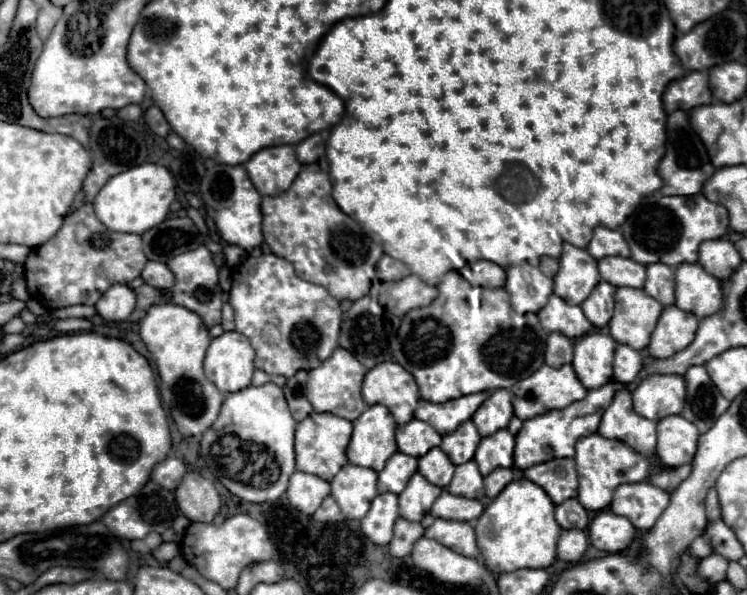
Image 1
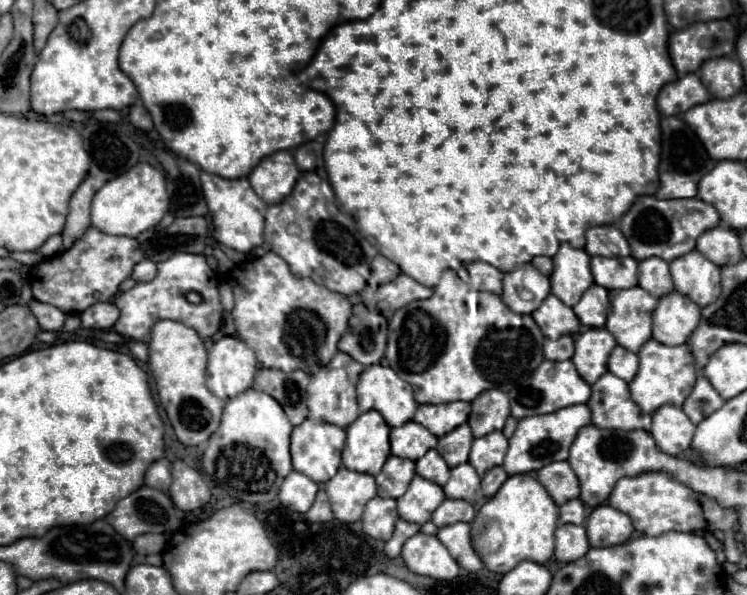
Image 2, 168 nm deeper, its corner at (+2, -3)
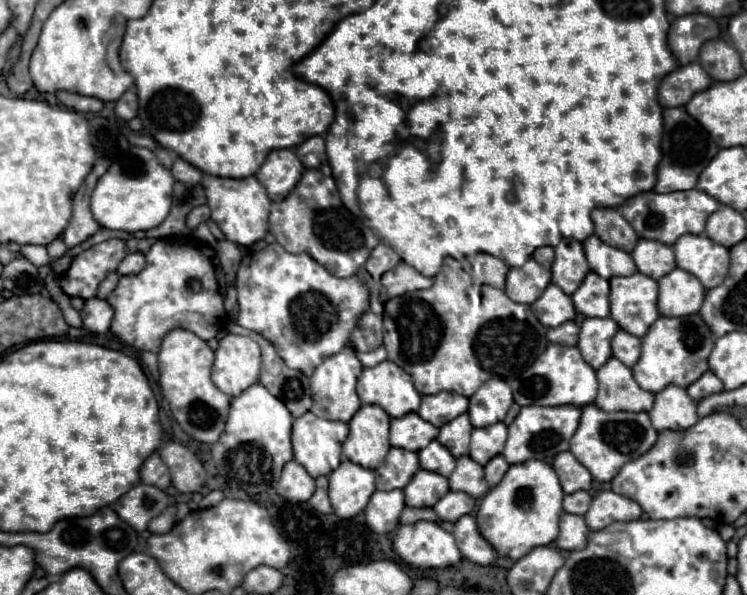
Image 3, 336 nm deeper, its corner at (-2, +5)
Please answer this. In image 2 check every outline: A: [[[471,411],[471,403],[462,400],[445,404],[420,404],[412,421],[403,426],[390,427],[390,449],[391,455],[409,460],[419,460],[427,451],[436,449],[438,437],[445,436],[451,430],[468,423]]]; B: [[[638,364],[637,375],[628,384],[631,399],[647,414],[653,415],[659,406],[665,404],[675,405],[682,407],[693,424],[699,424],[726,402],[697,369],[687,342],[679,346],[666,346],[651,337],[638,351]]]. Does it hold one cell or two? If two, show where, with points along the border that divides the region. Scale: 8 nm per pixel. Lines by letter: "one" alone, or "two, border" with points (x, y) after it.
A: two, border (412, 421), (420, 423), (437, 437)
B: two, border (700, 373), (696, 377), (691, 391), (682, 402), (682, 406)

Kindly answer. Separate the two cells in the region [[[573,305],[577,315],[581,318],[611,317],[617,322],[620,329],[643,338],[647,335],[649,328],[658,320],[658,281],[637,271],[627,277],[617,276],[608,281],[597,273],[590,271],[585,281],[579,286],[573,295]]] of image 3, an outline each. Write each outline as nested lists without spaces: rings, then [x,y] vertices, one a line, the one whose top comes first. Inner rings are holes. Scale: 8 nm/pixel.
[[[590,271],[585,281],[573,295],[573,305],[581,318],[610,317],[610,285],[609,281]]]
[[[637,271],[627,277],[608,280],[610,317],[620,329],[643,338],[658,320],[658,281]]]

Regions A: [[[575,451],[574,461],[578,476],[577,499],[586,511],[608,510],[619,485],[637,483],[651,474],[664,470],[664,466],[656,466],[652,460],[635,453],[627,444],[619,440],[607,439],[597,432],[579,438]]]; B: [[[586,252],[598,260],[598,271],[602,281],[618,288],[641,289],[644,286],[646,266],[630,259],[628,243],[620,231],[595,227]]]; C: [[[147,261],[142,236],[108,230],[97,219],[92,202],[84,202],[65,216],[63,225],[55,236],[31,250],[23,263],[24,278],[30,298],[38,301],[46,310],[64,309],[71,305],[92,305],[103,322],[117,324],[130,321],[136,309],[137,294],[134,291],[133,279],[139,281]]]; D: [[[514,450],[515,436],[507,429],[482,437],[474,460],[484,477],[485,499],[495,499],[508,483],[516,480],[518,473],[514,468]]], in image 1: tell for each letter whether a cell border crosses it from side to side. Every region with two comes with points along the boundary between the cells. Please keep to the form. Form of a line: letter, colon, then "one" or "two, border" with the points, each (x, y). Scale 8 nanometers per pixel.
A: one
B: two, border (629, 258), (627, 256), (610, 255), (603, 256), (598, 260)
C: two, border (132, 285), (124, 282), (115, 282), (98, 299), (94, 306)
D: two, border (513, 468), (495, 468), (484, 477)

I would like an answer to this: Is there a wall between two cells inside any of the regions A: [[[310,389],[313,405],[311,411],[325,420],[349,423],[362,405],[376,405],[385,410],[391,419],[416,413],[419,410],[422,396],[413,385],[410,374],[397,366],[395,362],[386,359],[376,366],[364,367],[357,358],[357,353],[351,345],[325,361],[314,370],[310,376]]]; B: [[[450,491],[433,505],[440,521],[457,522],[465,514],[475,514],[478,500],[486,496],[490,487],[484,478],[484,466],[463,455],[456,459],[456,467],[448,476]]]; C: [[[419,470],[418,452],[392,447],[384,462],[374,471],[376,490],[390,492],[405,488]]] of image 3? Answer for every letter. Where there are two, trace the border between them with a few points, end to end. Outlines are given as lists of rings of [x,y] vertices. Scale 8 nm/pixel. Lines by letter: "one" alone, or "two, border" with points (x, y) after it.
A: two, border (364, 367), (356, 379), (355, 386), (356, 393), (362, 404)
B: two, border (450, 491), (465, 491), (477, 500)
C: one

